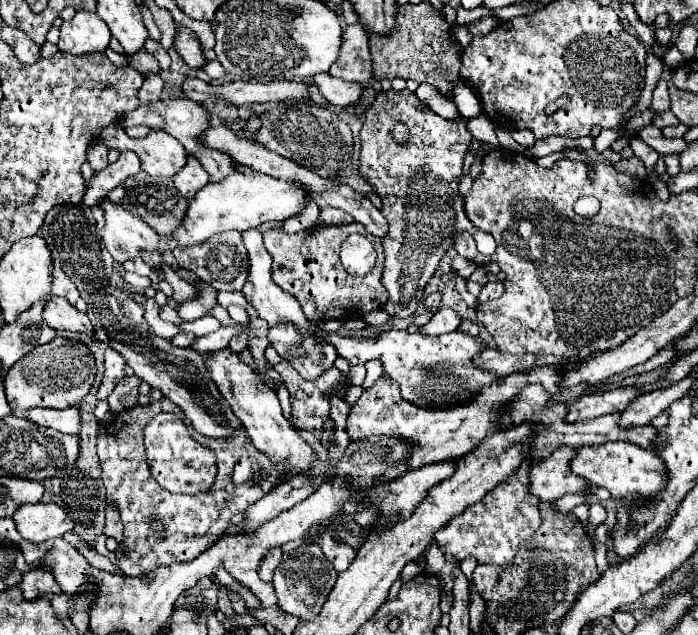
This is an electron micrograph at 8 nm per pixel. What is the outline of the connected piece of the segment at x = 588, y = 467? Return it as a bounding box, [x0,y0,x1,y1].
[573,442,669,500]

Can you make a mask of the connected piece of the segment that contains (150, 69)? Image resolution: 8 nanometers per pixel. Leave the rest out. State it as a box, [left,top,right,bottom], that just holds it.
[127,48,161,76]

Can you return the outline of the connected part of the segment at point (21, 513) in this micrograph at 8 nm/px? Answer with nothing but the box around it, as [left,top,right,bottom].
[13,504,75,542]

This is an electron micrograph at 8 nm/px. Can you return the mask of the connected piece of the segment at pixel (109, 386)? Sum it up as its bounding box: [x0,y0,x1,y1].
[97,348,127,400]

